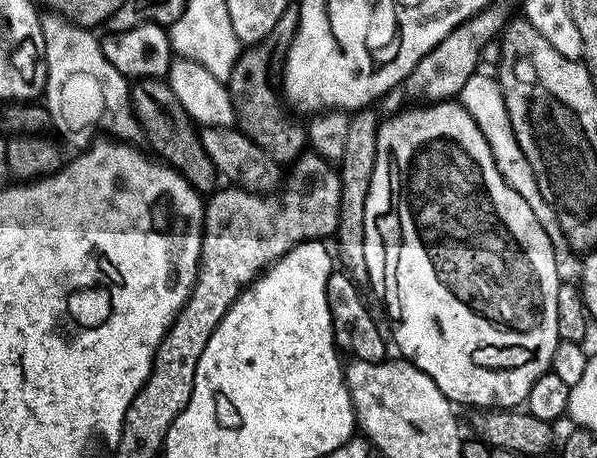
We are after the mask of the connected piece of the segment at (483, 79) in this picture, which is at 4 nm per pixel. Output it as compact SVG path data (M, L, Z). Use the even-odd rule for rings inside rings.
M476 73L472 77L468 77L468 81L463 85L460 96L462 107L470 114L472 121L476 121L480 133L484 133L494 158L494 164L497 165L504 181L512 189L516 189L516 193L520 193L520 197L524 197L524 201L528 201L532 213L536 213L536 221L540 221L540 225L544 225L544 233L548 233L548 241L552 241L559 280L577 280L580 275L579 256L570 250L568 241L564 237L564 229L560 229L560 221L556 217L552 205L548 205L548 201L544 201L544 193L540 193L540 185L536 185L532 165L528 165L528 157L524 157L520 145L516 141L516 133L512 133L512 121L508 121L508 109L504 105L502 90L498 88L498 80L493 74L482 74Z

